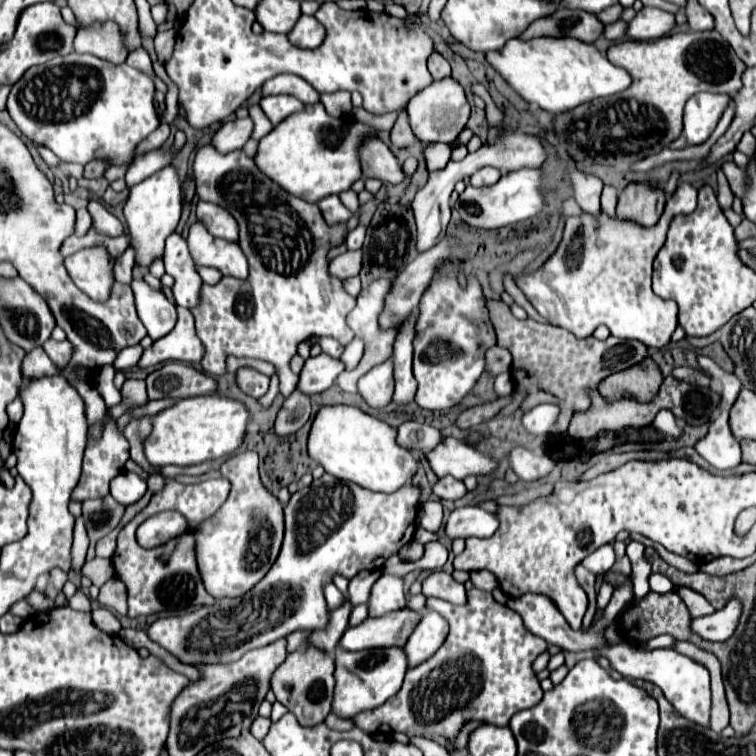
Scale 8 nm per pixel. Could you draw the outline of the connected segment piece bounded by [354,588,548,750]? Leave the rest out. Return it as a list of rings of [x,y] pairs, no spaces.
[[[472,588],[466,594],[468,594],[468,600],[462,606],[456,606],[442,598],[428,598],[426,608],[438,612],[444,620],[448,620],[450,624],[448,638],[444,640],[444,644],[438,648],[438,652],[432,658],[428,658],[426,662],[406,672],[404,684],[396,696],[392,696],[388,702],[384,702],[382,706],[374,710],[360,712],[354,718],[358,728],[362,728],[368,734],[390,736],[396,732],[404,732],[410,738],[424,736],[440,742],[448,750],[454,750],[448,740],[458,734],[464,722],[478,720],[478,722],[488,722],[496,726],[508,726],[512,714],[532,708],[536,706],[536,702],[540,702],[544,692],[532,670],[532,662],[536,660],[540,652],[548,648],[548,644],[540,636],[534,636],[530,630],[526,630],[524,622],[520,622],[520,614],[516,614],[504,604],[498,604],[490,592]]]

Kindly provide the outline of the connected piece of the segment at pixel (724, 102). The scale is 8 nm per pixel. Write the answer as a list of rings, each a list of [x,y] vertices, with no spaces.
[[[694,94],[684,108],[684,136],[688,138],[688,144],[702,144],[708,140],[730,102],[730,94]]]

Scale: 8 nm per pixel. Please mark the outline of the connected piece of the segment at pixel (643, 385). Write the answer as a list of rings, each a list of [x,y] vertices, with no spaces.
[[[648,356],[640,364],[630,366],[628,370],[610,374],[604,382],[600,382],[598,392],[606,402],[614,402],[620,398],[634,398],[638,402],[650,402],[664,380],[656,362]]]

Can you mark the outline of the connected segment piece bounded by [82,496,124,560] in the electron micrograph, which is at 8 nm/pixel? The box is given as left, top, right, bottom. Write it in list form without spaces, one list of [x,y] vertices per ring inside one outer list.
[[[112,496],[82,502],[82,516],[86,520],[86,530],[88,530],[88,538],[90,538],[90,548],[88,548],[86,560],[92,560],[96,556],[96,552],[92,550],[94,542],[98,542],[110,530],[114,530],[120,522],[122,514],[124,514],[124,506],[118,504]]]

